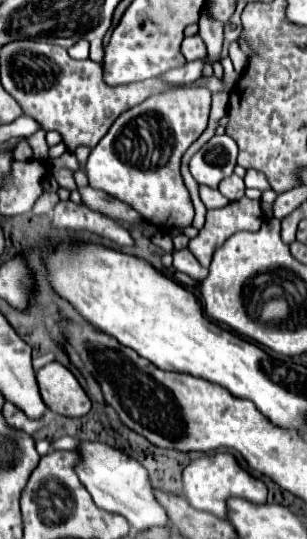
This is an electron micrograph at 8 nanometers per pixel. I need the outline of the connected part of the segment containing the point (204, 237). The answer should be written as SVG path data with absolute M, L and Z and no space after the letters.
M242 197L240 201L232 201L222 209L214 209L206 213L206 223L200 233L188 243L188 249L200 261L202 267L210 267L212 253L236 231L258 231L264 223L264 213L260 209L260 201L252 201Z

